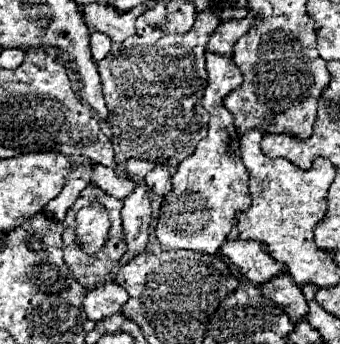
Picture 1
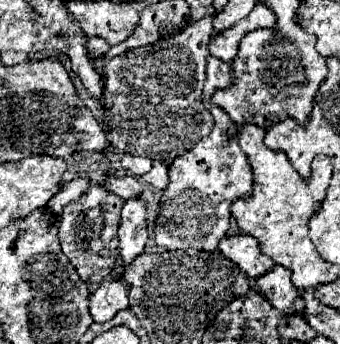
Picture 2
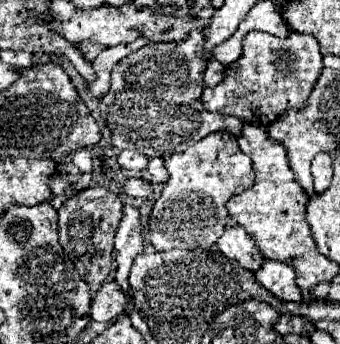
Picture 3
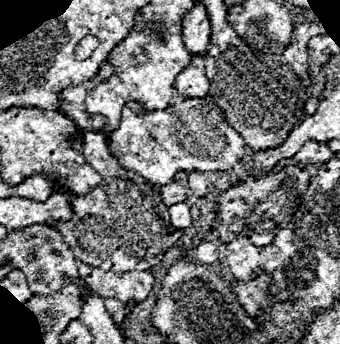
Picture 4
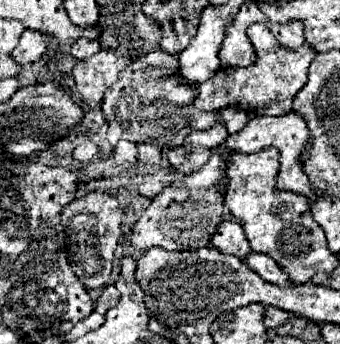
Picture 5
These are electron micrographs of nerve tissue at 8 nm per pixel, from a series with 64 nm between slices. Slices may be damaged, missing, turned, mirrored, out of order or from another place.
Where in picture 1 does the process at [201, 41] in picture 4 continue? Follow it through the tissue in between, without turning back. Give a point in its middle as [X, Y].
[288, 296]

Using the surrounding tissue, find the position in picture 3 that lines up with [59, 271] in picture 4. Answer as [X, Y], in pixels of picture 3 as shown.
[150, 25]

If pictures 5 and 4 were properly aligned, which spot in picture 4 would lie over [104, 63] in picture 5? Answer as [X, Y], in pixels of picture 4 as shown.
[116, 288]

